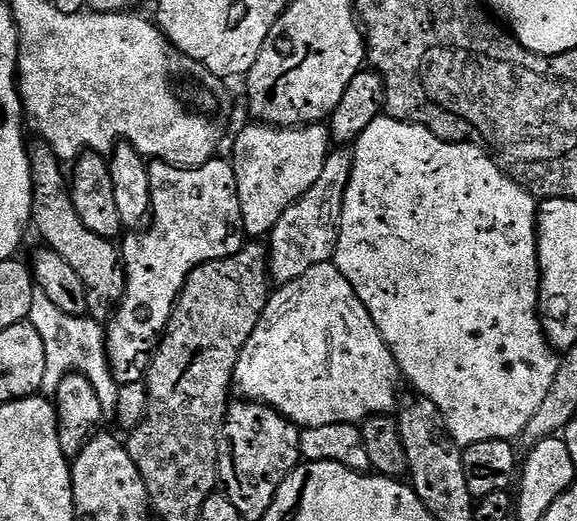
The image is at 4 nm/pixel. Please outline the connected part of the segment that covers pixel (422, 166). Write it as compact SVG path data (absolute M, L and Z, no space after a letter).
M382 115L375 119L375 123L371 123L371 127L367 127L367 131L363 131L363 135L359 135L359 139L352 146L353 170L351 171L351 179L347 183L347 191L343 199L343 211L341 212L341 230L339 231L339 239L337 240L337 251L335 254L335 264L337 270L343 275L343 279L347 279L347 283L351 283L351 287L355 287L355 295L363 303L363 307L367 307L367 311L371 315L371 319L375 319L375 327L379 331L379 335L383 335L383 339L387 343L387 347L395 355L397 365L401 369L401 376L406 382L409 381L414 385L416 392L422 397L431 399L431 403L435 403L435 407L439 407L441 414L445 416L447 423L447 431L451 435L451 439L455 439L455 443L459 446L474 445L475 443L487 443L487 439L503 439L504 441L513 441L520 438L521 432L527 427L527 423L531 423L531 415L535 415L535 411L542 406L543 399L547 396L547 391L554 382L555 373L560 367L558 354L555 352L549 340L545 337L545 332L541 330L541 318L537 304L539 303L539 291L541 290L541 268L539 267L539 259L537 258L537 210L539 208L538 198L529 193L519 183L513 180L501 170L501 166L489 156L485 150L478 145L470 145L468 143L458 143L456 141L444 141L439 139L429 129L424 129L422 125L413 125L409 121L396 121L395 118Z

